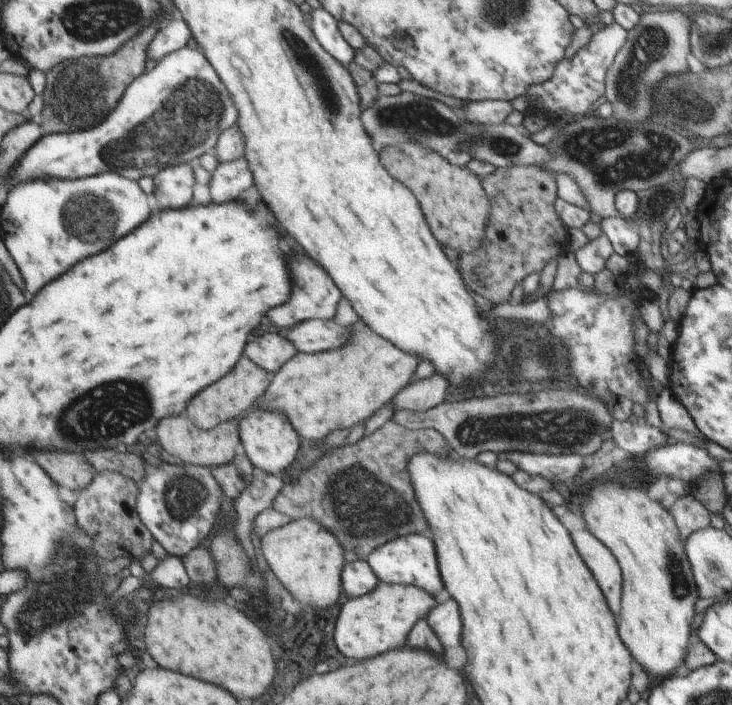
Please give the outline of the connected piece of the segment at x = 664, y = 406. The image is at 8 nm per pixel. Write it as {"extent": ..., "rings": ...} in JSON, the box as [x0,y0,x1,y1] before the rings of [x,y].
{"extent":[655,386,701,434],"rings":[[[668,386],[664,387],[655,403],[664,428],[679,428],[686,432],[701,434],[690,413],[684,408],[678,398],[670,392]]]}

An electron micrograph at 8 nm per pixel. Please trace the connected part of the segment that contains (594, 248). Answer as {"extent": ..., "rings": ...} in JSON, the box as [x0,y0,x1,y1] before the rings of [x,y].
{"extent":[575,234,613,278],"rings":[[[602,234],[592,241],[588,241],[582,248],[575,252],[575,259],[578,266],[588,274],[600,278],[605,269],[606,260],[613,255],[613,246],[608,236]]]}

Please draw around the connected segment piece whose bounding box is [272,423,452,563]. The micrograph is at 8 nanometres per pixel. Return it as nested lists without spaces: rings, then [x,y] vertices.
[[[389,423],[385,424],[375,430],[372,435],[362,437],[352,445],[336,447],[326,454],[323,454],[297,478],[295,483],[285,484],[281,488],[281,491],[274,499],[272,508],[280,512],[280,514],[287,514],[288,518],[314,519],[318,521],[325,529],[328,529],[338,539],[340,546],[344,549],[345,563],[348,562],[348,558],[366,559],[373,550],[376,550],[376,548],[379,547],[379,545],[384,544],[393,538],[414,534],[414,532],[416,532],[416,534],[424,534],[424,532],[426,532],[426,534],[430,534],[430,530],[428,530],[428,526],[426,526],[426,522],[424,522],[422,510],[420,510],[418,502],[414,500],[414,490],[412,490],[412,488],[410,488],[410,484],[408,484],[407,462],[414,453],[419,453],[420,451],[431,452],[437,455],[446,455],[449,454],[452,449],[448,446],[445,438],[437,430],[423,429],[420,431],[411,431],[410,429],[405,429],[404,427],[398,425],[390,425]]]

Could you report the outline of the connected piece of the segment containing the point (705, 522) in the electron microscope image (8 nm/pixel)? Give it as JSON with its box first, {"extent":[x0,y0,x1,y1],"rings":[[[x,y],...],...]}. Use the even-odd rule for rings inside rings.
{"extent":[669,494,710,542],"rings":[[[686,494],[669,509],[683,542],[697,530],[710,527],[710,512],[696,497]]]}

